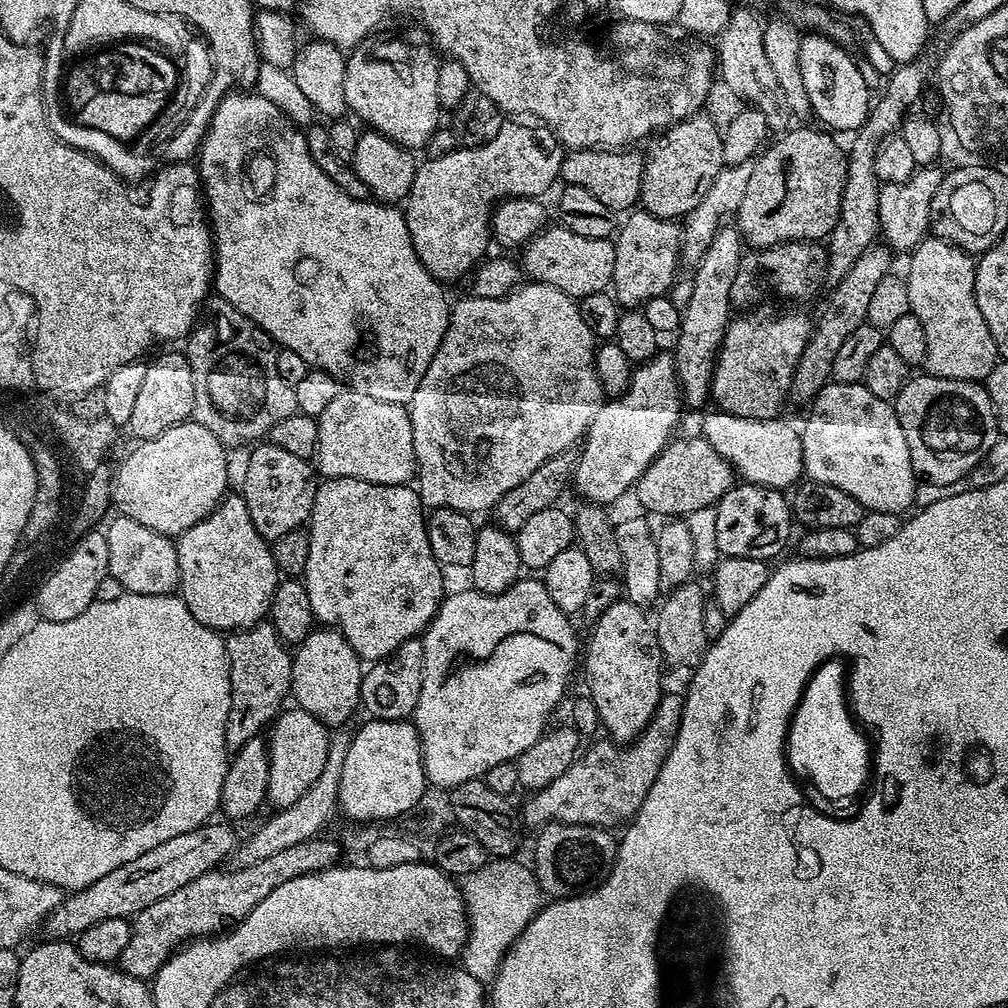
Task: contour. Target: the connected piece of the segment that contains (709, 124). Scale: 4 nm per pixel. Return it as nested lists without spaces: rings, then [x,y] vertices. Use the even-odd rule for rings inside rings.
[[[707,114],[687,116],[664,129],[647,145],[648,152],[643,153],[639,207],[663,220],[679,221],[687,216],[698,202],[702,202],[702,198],[706,198],[714,178],[718,178],[721,168],[725,167],[723,141],[721,129]]]

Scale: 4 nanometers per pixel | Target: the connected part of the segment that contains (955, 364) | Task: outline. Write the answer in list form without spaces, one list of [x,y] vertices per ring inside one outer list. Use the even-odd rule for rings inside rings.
[[[929,235],[910,253],[912,265],[906,271],[911,312],[926,330],[926,358],[923,371],[929,376],[951,380],[987,381],[998,363],[994,338],[978,310],[974,294],[976,260],[950,242]]]

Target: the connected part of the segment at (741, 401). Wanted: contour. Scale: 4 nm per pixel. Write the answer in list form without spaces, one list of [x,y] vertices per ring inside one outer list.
[[[748,312],[745,316],[737,315],[735,319],[729,323],[728,329],[724,331],[724,341],[720,343],[720,353],[716,356],[716,368],[712,371],[712,390],[710,393],[710,400],[719,411],[729,412],[735,416],[742,418],[758,418],[759,420],[775,420],[781,415],[780,407],[784,404],[784,396],[789,395],[792,387],[792,379],[796,373],[798,362],[802,358],[802,354],[806,350],[808,340],[812,336],[812,329],[814,327],[813,321],[808,321],[808,316],[804,312],[784,312],[779,316],[776,312]]]

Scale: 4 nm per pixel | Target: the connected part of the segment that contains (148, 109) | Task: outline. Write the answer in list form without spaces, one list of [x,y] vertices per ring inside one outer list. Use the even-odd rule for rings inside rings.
[[[120,42],[107,50],[100,50],[97,56],[89,55],[81,59],[81,64],[72,68],[68,76],[68,92],[66,88],[66,104],[71,115],[88,127],[97,127],[114,138],[125,142],[137,139],[160,116],[160,111],[173,99],[178,83],[178,68],[171,64],[163,51],[144,42]]]

